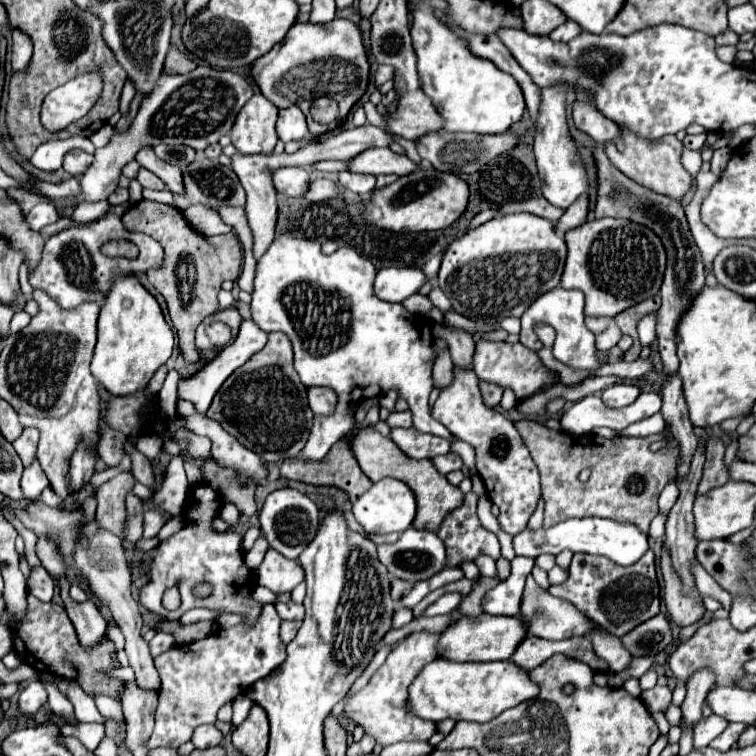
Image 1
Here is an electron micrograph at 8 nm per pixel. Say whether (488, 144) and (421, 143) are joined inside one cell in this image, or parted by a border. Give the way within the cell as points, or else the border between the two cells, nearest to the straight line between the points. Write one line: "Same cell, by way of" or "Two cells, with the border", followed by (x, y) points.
Same cell, by way of (454, 143)

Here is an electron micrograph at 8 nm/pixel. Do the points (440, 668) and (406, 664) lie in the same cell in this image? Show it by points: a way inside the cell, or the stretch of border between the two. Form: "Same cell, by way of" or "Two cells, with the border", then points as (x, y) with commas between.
Two cells, with the border (436, 722), (410, 716), (410, 713), (406, 712), (406, 694), (408, 694), (409, 685), (417, 677), (419, 671), (427, 663), (437, 658)

